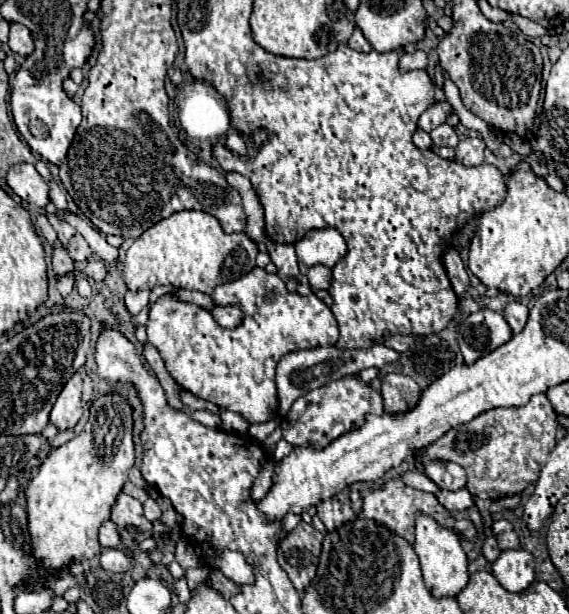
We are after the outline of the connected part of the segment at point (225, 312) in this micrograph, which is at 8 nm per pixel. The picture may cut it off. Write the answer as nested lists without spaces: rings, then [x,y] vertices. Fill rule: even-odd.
[[[225,305],[225,307],[215,307],[213,311],[213,317],[215,321],[221,325],[221,327],[237,327],[243,319],[243,311],[241,307],[237,305]]]

